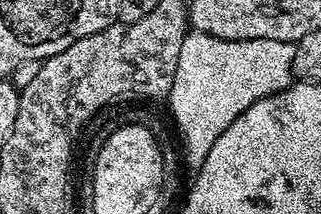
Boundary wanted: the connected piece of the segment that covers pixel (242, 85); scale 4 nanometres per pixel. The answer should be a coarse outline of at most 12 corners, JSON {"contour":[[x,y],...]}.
{"contour":[[184,37],[166,105],[189,171],[292,85],[293,43]]}

